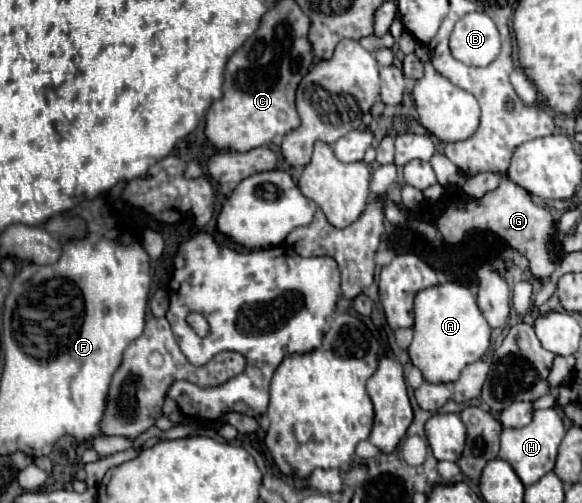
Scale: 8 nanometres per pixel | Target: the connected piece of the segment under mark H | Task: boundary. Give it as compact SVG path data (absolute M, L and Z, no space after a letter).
M543 409L543 411L535 413L535 419L527 427L503 429L499 457L513 467L513 471L519 475L523 485L533 485L545 473L553 471L555 459L557 459L557 449L559 449L563 437L565 437L565 425L563 425L561 413L557 409Z

